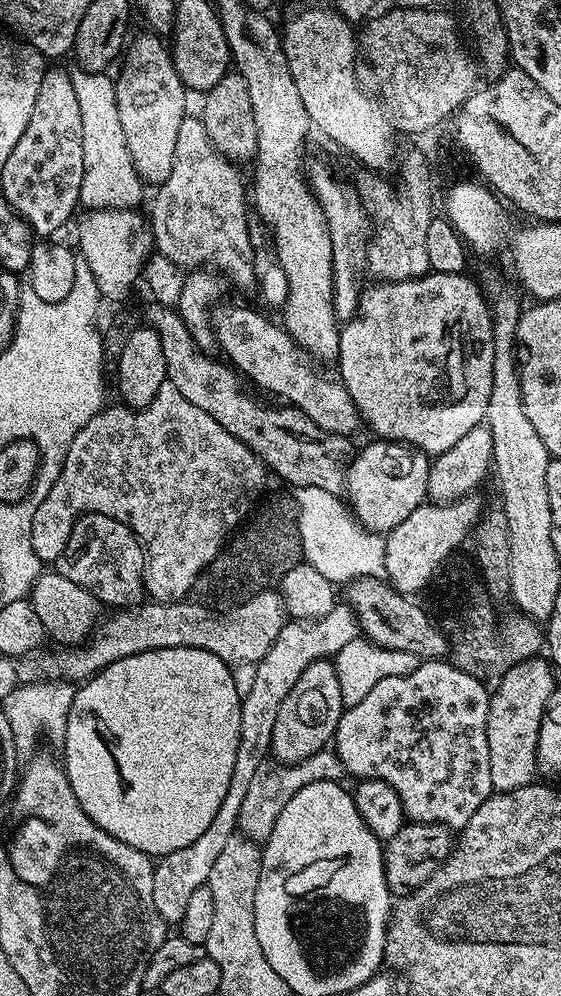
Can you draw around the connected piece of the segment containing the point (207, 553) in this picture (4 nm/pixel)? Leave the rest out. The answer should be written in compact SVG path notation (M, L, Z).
M165 382L145 408L119 407L105 406L101 408L97 416L87 417L84 423L77 427L74 442L70 442L66 448L66 458L62 462L60 473L56 476L54 486L50 486L50 494L46 494L46 498L42 498L42 502L36 505L36 513L30 522L30 546L34 546L34 554L38 554L41 562L54 562L62 554L72 533L72 527L81 516L85 516L87 512L106 514L125 524L144 546L145 593L156 602L175 602L189 595L192 584L200 571L208 567L208 563L218 555L229 537L247 521L250 513L257 507L258 501L265 495L264 461L252 453L238 438L234 438L234 434L230 434L225 428L218 426L218 422L214 422L214 418L210 418L210 414L206 414L206 410L198 410L198 406L194 406L194 402L186 402L186 398L182 398L182 394L178 394L178 386L173 384Z

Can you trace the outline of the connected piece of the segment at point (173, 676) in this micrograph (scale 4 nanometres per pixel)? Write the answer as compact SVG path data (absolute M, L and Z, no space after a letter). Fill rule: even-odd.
M163 648L139 652L106 666L95 676L83 681L75 689L69 720L62 737L62 767L68 773L68 781L78 798L81 810L102 830L153 858L168 856L174 850L182 850L182 846L190 846L190 842L194 842L194 838L199 838L206 831L206 826L210 826L214 814L218 814L218 806L222 806L222 798L226 798L226 786L230 786L230 774L234 774L234 754L238 754L240 701L237 691L234 690L231 667L223 664L214 654L197 648Z

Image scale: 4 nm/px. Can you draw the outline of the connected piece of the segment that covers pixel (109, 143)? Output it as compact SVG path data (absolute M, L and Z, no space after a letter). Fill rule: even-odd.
M103 72L71 73L74 94L78 96L78 110L82 112L82 150L84 177L80 204L88 210L132 210L144 196L145 185L134 170L122 122L118 122L116 85L111 75Z

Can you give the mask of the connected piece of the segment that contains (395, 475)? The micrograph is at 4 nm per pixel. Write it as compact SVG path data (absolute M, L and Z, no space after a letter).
M383 438L373 439L373 444L368 444L364 449L357 451L352 457L352 465L348 467L348 482L346 485L346 500L350 505L350 511L357 520L360 521L364 527L369 528L371 532L378 532L387 534L391 532L394 526L398 526L398 522L402 522L406 518L410 518L410 514L414 514L414 510L419 504L425 503L428 496L428 465L430 463L430 456L427 452L422 452L418 448L412 447L411 444L401 444L398 440L385 440Z

